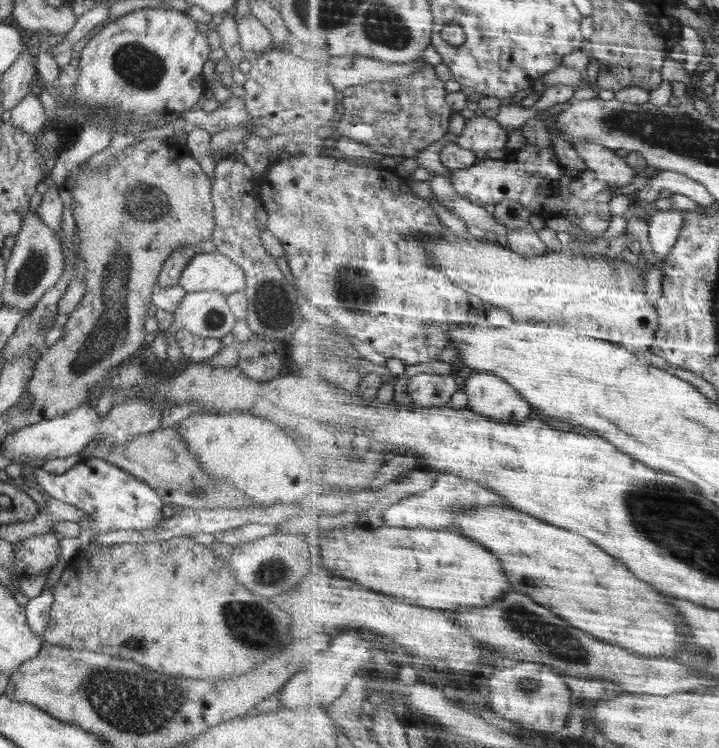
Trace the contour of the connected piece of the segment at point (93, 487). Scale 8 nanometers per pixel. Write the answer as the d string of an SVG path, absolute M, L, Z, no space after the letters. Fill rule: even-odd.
M95 456L83 458L70 470L59 475L50 474L42 467L34 467L33 480L33 485L47 492L52 498L71 504L83 510L85 514L85 519L79 522L79 536L59 541L61 554L56 566L68 566L80 550L90 546L88 542L96 536L97 532L103 533L118 529L145 531L164 519L162 507L166 504L153 488L102 458Z

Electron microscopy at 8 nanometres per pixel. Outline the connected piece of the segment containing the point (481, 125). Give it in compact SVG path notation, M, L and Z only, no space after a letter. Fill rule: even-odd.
M479 113L471 115L470 122L457 143L464 148L487 153L491 150L506 149L510 134L509 129L502 126L497 118L489 118Z

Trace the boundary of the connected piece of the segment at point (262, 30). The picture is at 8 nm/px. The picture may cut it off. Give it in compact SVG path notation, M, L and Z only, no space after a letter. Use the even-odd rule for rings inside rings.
M254 15L237 20L239 43L244 52L262 53L273 47L271 32Z

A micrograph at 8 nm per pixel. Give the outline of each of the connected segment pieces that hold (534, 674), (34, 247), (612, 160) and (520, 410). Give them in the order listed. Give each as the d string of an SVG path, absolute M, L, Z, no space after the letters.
M537 662L506 666L490 677L490 702L494 710L504 714L508 720L522 724L530 730L560 732L566 728L572 712L572 690L562 672Z
M26 211L20 232L15 234L15 245L5 269L5 284L2 291L2 307L17 308L22 314L33 309L46 290L54 287L64 273L62 246L57 234L47 226L35 211Z
M573 142L582 158L588 163L589 169L597 174L598 178L612 184L624 186L632 184L641 173L628 164L626 157L620 157L614 149L608 148L599 142Z
M473 372L464 388L469 398L468 408L482 416L494 418L506 424L522 424L532 418L533 405L522 397L521 392L510 384L510 381L504 380L504 377L493 372Z

